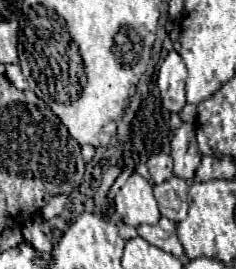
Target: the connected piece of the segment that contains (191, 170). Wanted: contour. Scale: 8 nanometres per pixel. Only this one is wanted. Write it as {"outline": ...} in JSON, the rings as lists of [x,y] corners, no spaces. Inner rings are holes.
{"outline":[[[182,124],[172,138],[174,174],[182,180],[192,180],[200,166],[200,152],[196,146],[194,124]]]}

